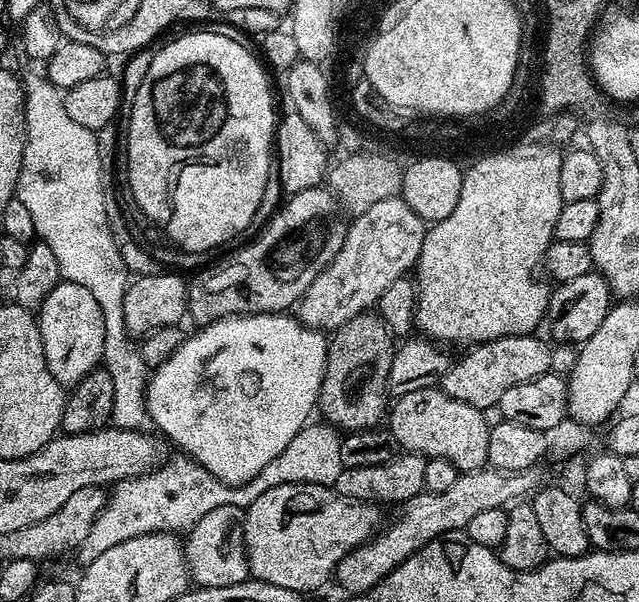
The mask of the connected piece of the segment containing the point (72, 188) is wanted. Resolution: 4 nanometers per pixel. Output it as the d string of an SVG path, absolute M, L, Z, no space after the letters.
M37 73L24 74L25 90L25 150L23 163L17 180L16 197L26 205L39 241L51 247L59 265L62 278L79 283L91 291L99 311L103 311L103 367L115 383L115 403L113 404L112 424L118 429L144 430L150 424L149 413L145 410L145 387L147 366L138 342L129 336L127 323L123 323L123 295L129 286L131 275L119 255L119 247L111 235L107 219L107 206L103 203L103 179L101 178L101 156L94 130L75 123L67 115L62 90L49 82L48 76Z

